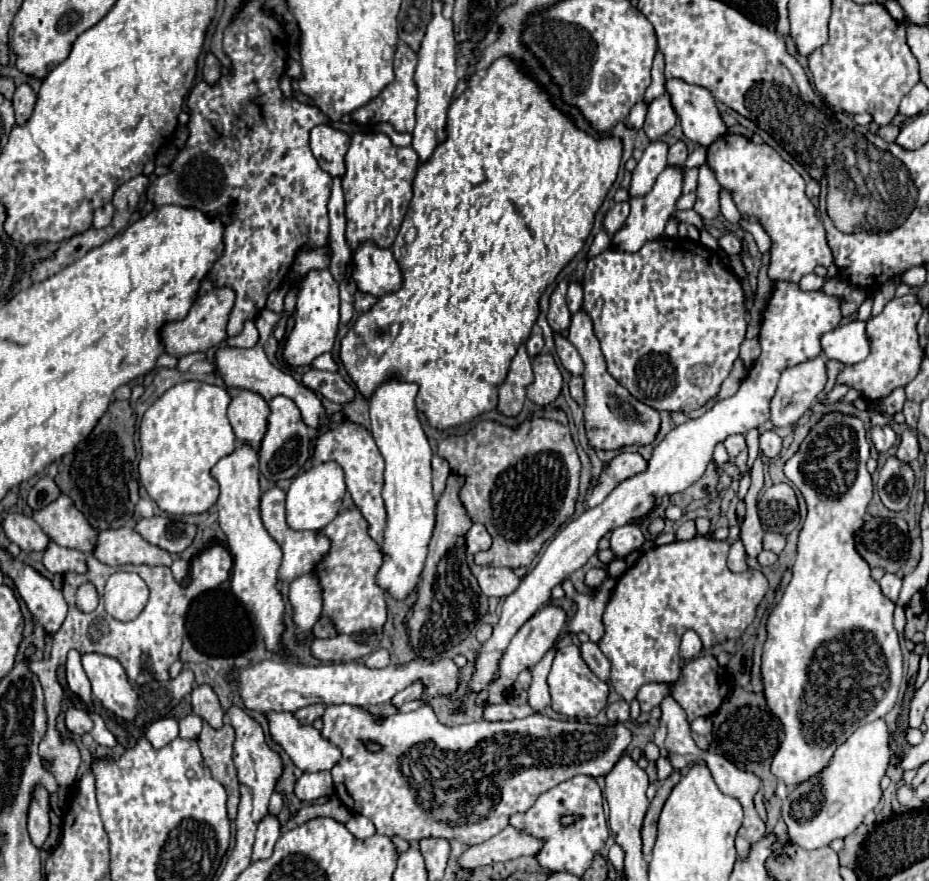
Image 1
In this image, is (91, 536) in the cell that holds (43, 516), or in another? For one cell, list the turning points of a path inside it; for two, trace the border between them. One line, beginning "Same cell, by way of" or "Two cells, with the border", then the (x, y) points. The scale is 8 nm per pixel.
Same cell, by way of (78, 533)

